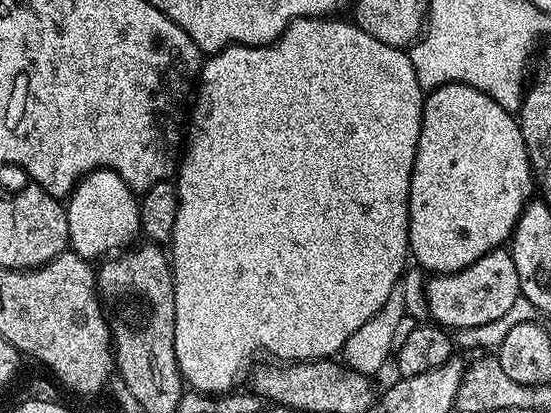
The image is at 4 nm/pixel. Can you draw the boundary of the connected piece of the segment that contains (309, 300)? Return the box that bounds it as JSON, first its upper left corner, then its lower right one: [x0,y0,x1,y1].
[170,16,426,395]

